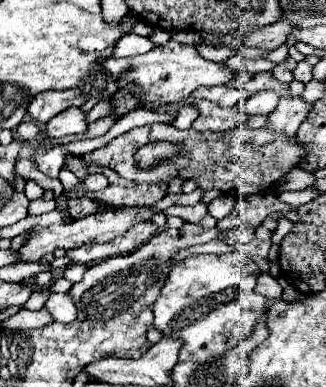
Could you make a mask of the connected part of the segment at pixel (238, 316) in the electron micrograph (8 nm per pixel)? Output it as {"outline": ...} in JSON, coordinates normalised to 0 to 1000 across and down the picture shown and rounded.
{"outline":[[[742,654],[687,659],[589,659],[528,685],[528,700],[479,773],[472,845],[497,866],[558,876],[552,933],[632,938],[669,928],[724,897],[742,876],[767,871],[791,829],[816,814],[816,767],[779,752],[798,695]]]}

